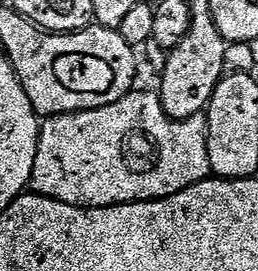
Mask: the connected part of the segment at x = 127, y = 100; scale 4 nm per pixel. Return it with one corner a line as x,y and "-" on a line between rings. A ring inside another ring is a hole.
134,90
119,102
111,102
111,106
48,117
42,123
37,139
31,188
36,195
80,208
106,208
116,204
138,204
141,200
162,200
210,179
208,141
209,122
204,115
173,120
165,112
156,91

